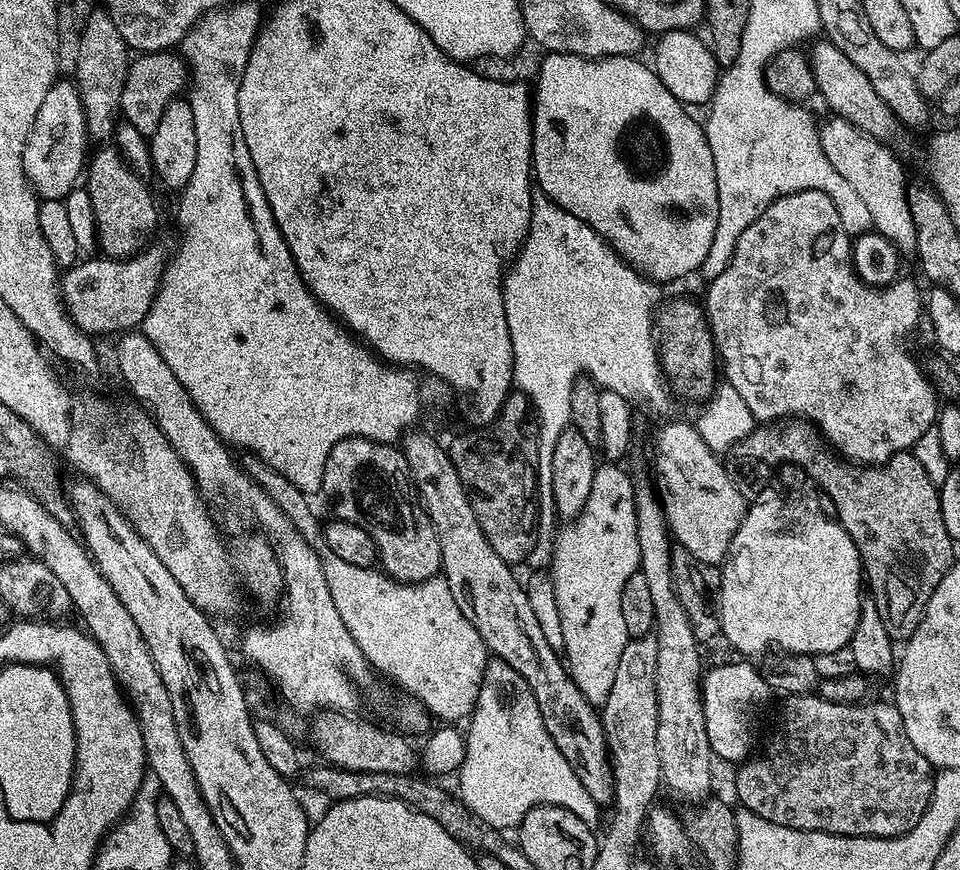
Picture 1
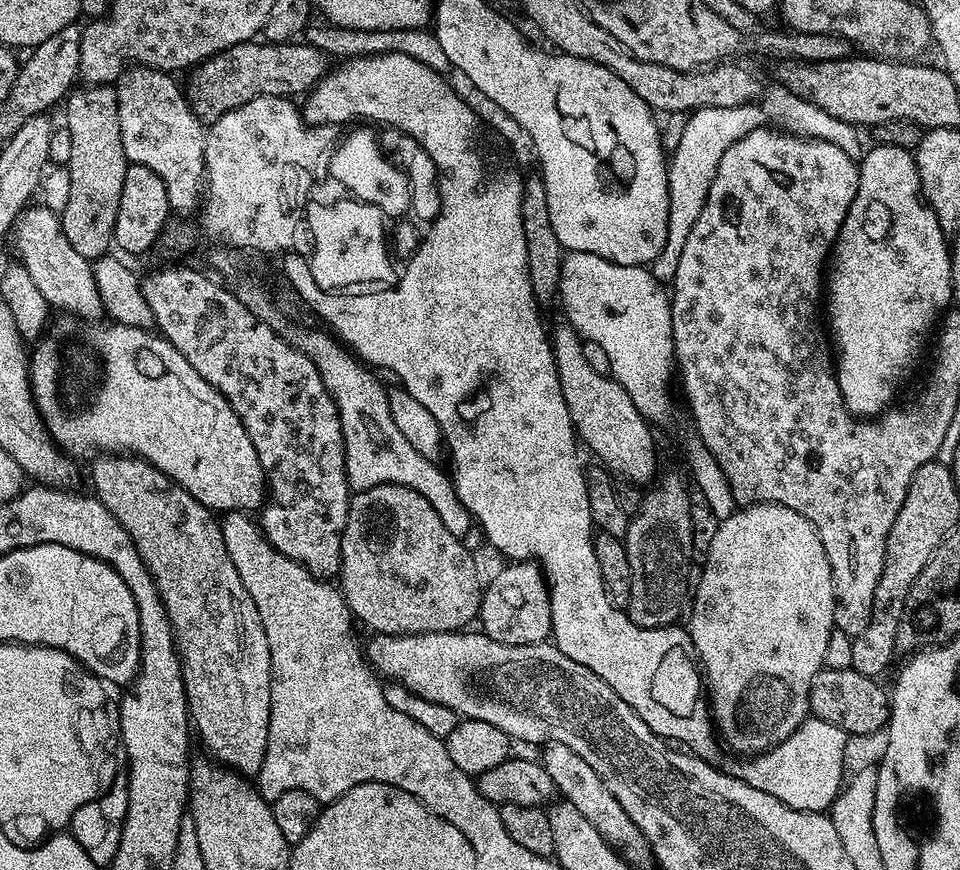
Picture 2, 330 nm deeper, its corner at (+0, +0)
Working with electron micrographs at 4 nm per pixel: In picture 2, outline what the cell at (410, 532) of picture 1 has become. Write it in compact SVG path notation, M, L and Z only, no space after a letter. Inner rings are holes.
M379 484L373 488L367 488L365 492L356 492L348 501L348 514L346 516L346 526L342 534L340 543L340 574L338 577L338 587L344 594L344 600L348 603L348 609L352 611L353 617L360 620L371 631L385 636L399 636L401 634L419 634L422 632L459 632L467 629L468 624L477 619L480 614L480 597L482 595L482 580L476 573L476 560L468 553L468 548L462 542L461 537L450 534L446 526L442 526L442 518L438 518L438 510L409 488L403 488L401 484Z

